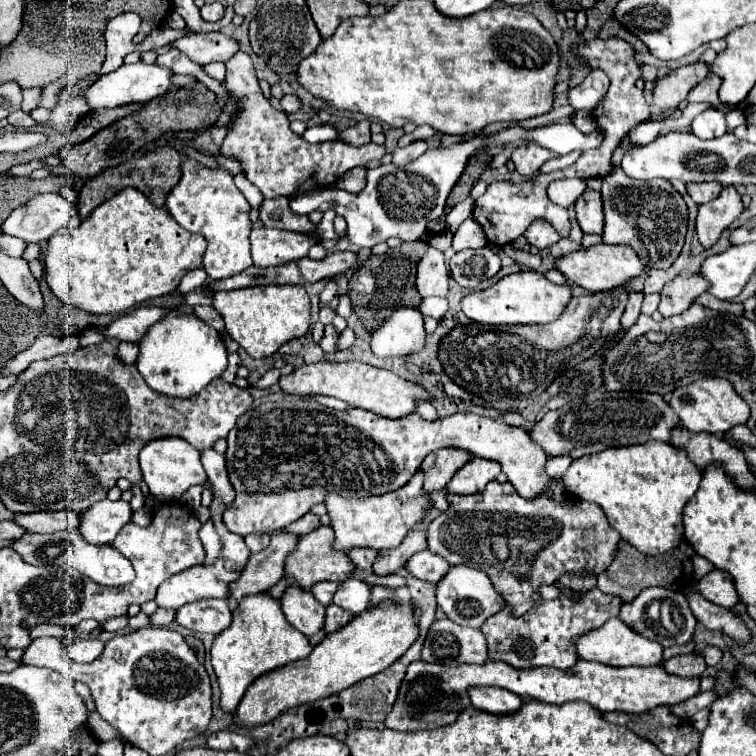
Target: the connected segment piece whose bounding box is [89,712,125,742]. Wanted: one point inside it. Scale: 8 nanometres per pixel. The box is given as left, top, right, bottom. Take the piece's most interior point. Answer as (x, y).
(103, 731)

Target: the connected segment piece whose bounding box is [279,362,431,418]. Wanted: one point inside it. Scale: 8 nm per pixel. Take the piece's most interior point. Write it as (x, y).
(361, 385)

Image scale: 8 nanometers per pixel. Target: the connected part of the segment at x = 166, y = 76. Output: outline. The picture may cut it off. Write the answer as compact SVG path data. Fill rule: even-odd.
M123 64L111 74L101 76L95 84L91 84L85 90L85 100L89 110L105 110L105 108L117 108L125 104L147 104L149 100L165 94L171 86L171 72L169 68L161 68L157 64Z

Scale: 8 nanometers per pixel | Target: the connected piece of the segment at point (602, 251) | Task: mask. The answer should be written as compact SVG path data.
M595 244L589 248L581 248L555 260L555 270L559 270L567 278L567 282L577 284L589 292L605 292L609 288L615 288L617 284L629 282L631 278L637 278L643 272L643 268L645 266L641 266L641 260L631 248L609 246L609 244Z

